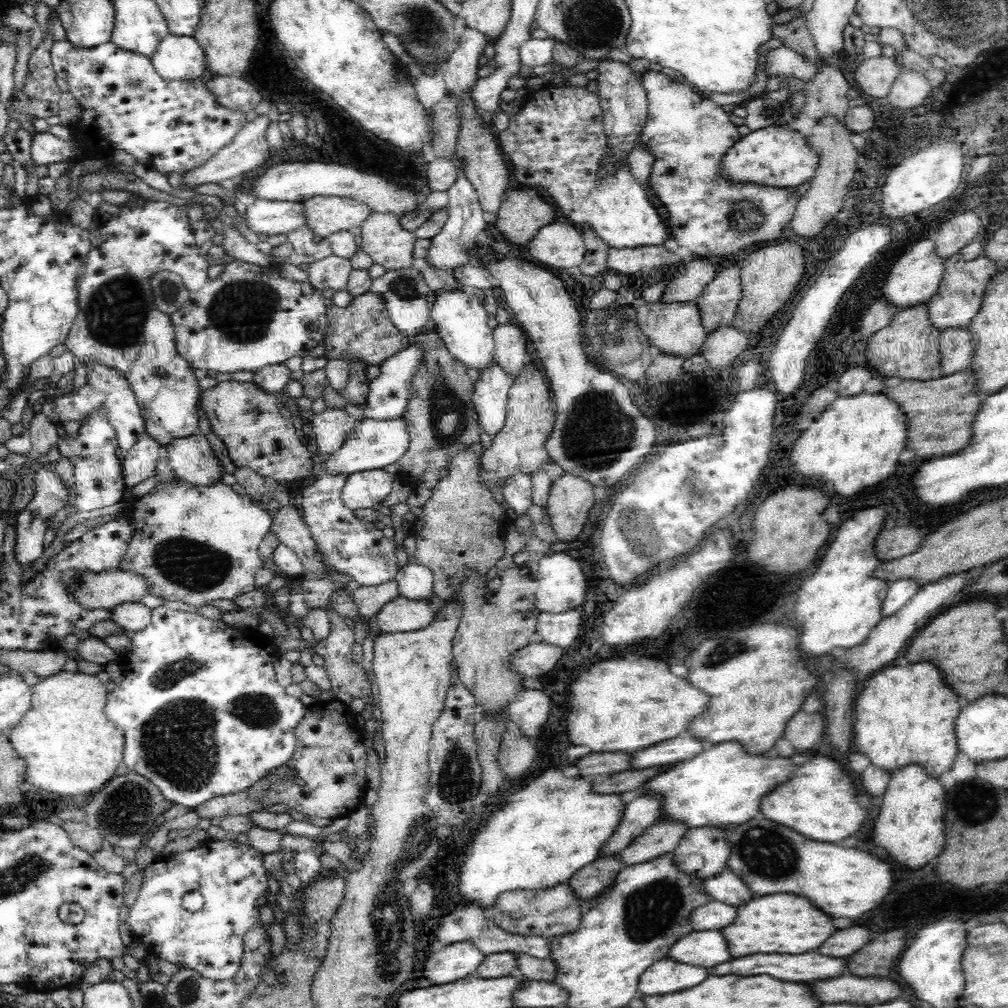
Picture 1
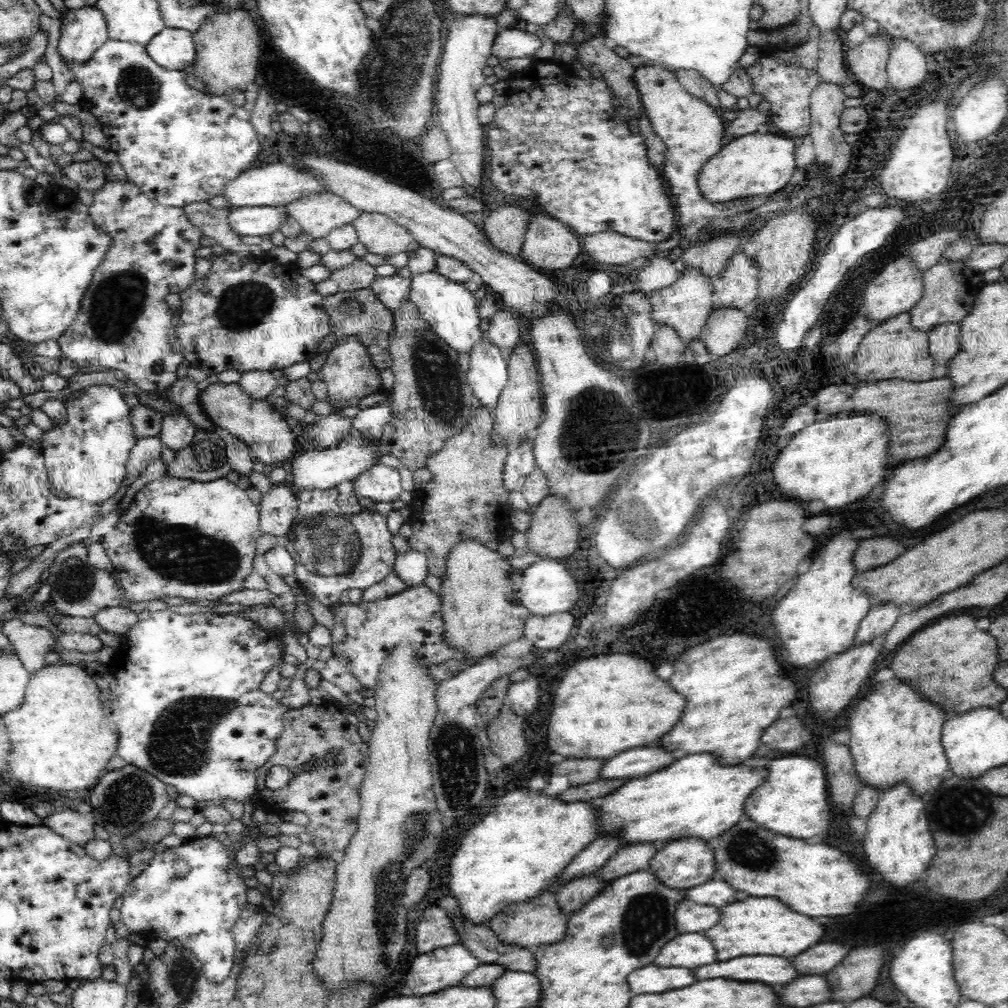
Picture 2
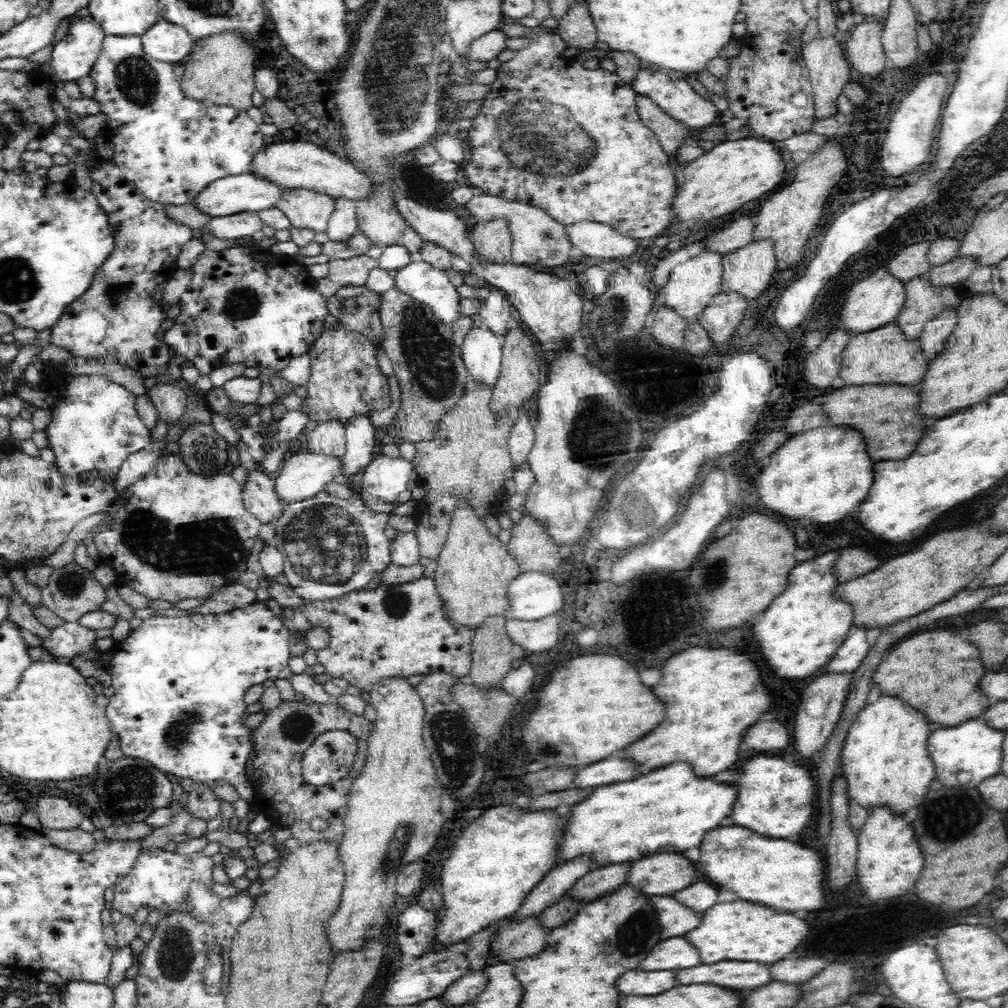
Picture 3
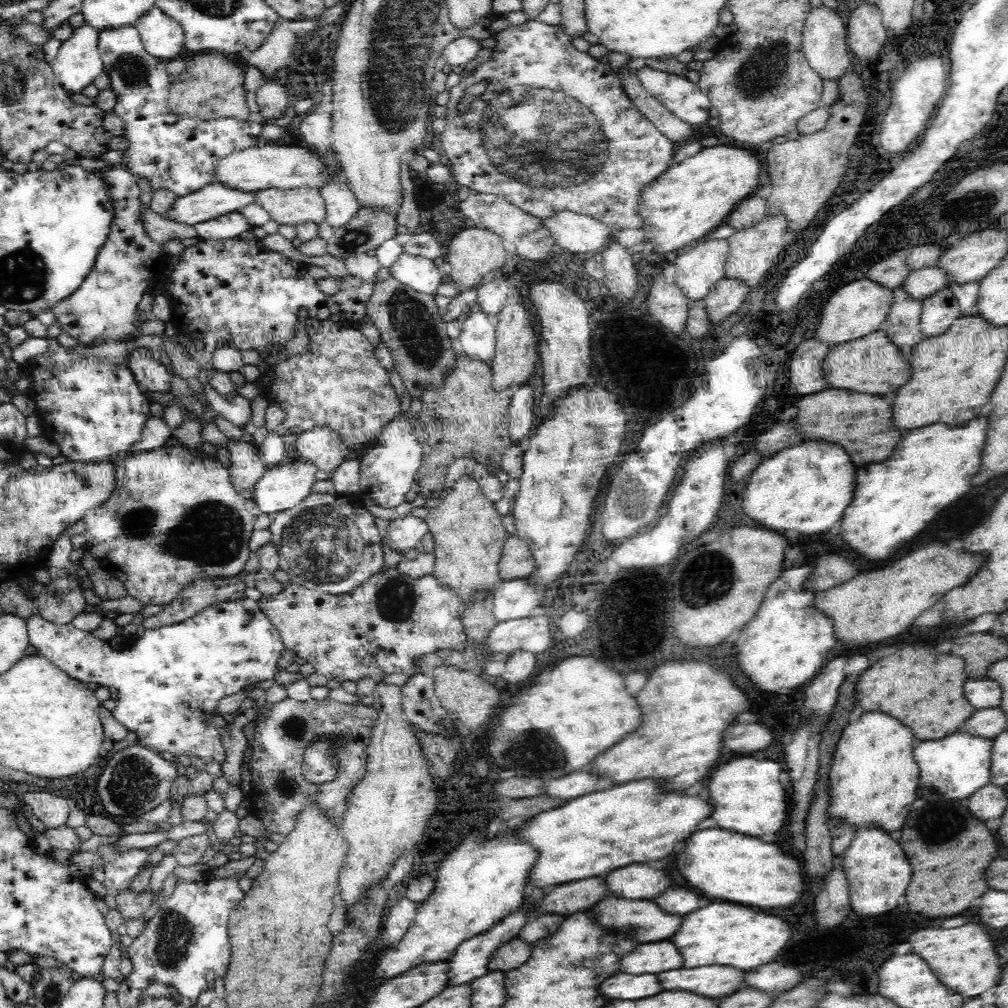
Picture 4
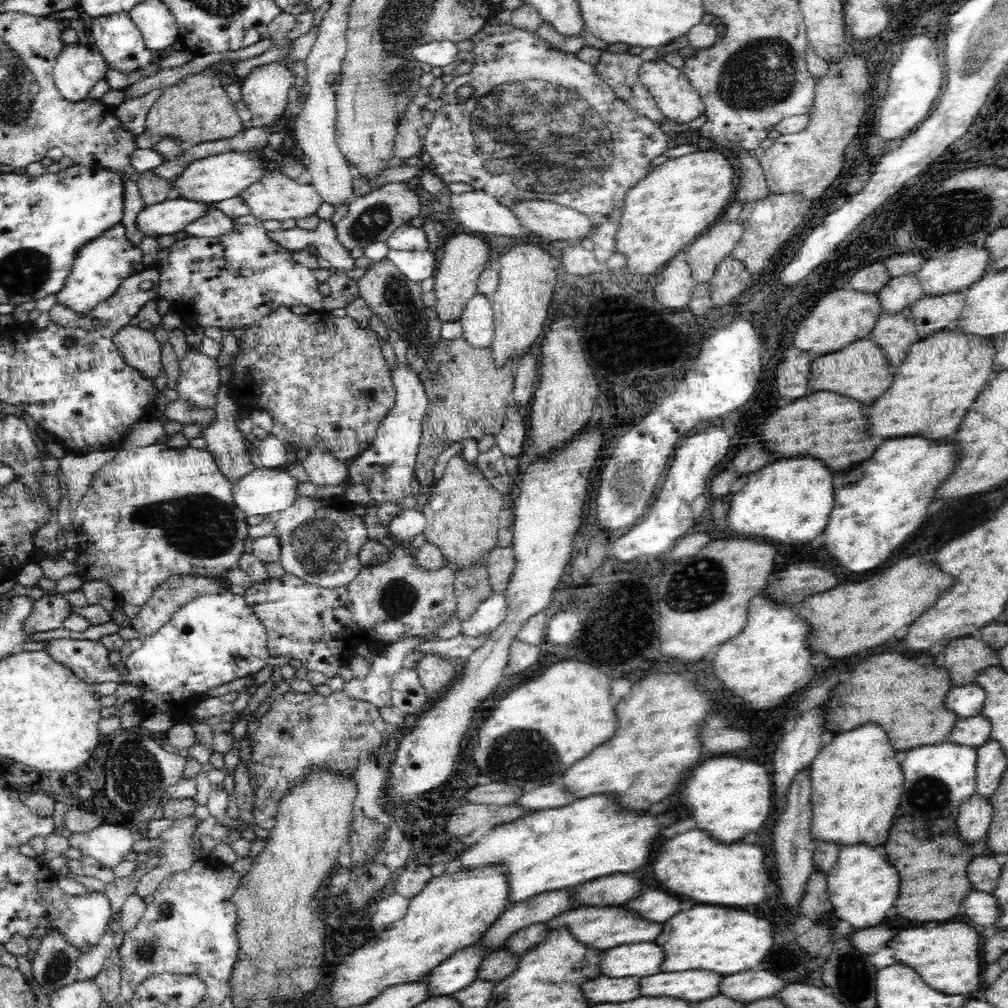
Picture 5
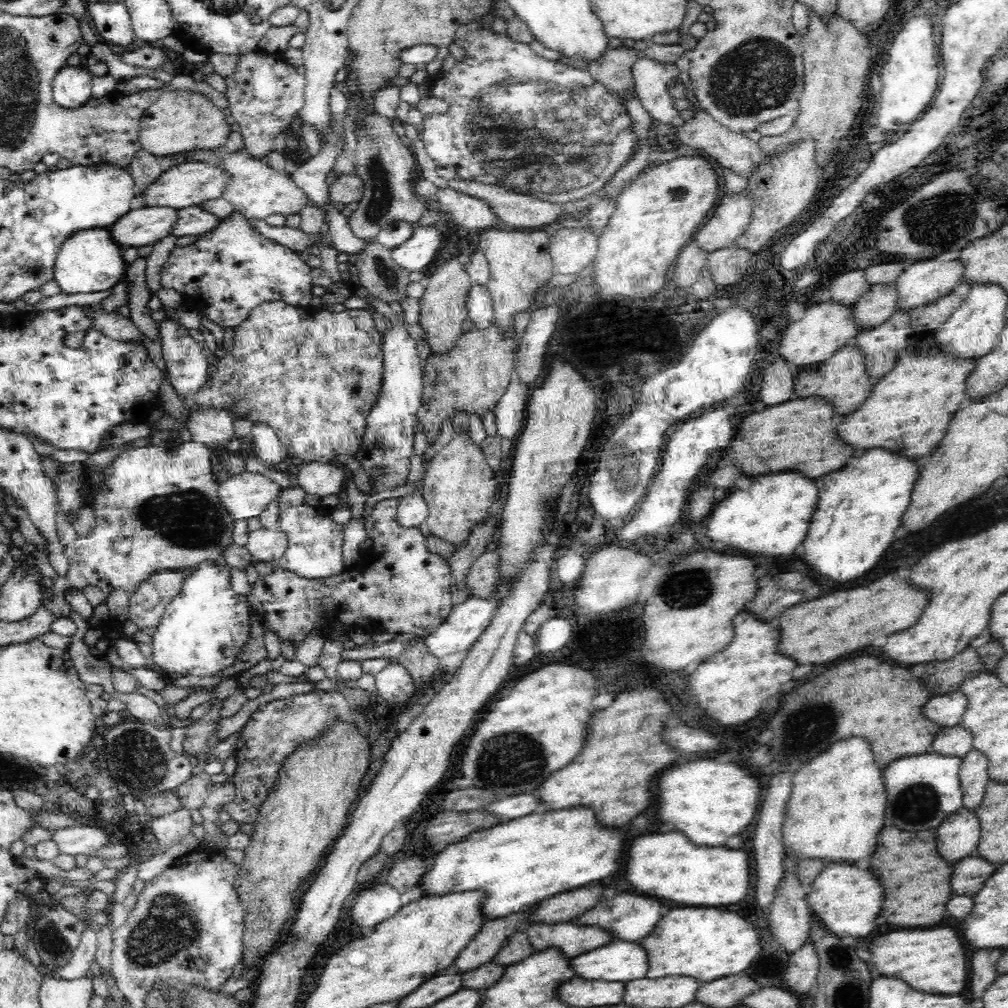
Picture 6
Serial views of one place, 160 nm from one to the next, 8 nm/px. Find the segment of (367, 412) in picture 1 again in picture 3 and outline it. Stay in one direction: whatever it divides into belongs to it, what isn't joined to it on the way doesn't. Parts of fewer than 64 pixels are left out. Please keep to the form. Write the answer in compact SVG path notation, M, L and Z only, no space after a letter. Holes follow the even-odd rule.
M352 418L345 426L345 454L343 459L343 474L349 479L349 490L355 492L351 479L362 468L368 466L378 448L378 429L372 421Z

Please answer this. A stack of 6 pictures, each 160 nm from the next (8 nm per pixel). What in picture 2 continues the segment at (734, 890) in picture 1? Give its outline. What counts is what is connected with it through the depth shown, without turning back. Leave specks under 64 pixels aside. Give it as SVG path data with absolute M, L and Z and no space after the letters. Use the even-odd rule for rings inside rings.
M712 880L684 891L684 898L708 906L726 906L728 902L738 902L736 892L724 880Z

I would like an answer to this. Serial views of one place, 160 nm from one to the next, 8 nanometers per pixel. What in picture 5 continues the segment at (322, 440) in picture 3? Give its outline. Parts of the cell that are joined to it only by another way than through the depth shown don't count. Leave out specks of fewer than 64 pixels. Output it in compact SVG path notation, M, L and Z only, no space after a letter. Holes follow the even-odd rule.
M316 446L301 463L308 474L308 482L317 486L340 486L348 481L348 463L337 460L321 446Z

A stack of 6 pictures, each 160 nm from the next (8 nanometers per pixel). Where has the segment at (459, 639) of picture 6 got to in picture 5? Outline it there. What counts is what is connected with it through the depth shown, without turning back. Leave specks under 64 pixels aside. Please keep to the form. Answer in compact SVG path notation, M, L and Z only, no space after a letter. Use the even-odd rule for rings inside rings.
M492 594L470 614L468 620L461 624L460 635L475 637L482 633L492 632L505 618L505 594Z

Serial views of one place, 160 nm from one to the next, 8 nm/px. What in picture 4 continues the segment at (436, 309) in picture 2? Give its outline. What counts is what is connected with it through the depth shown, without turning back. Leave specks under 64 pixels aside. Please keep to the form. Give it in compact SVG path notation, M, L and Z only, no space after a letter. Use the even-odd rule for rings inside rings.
M406 253L402 255L390 268L391 276L412 290L438 296L438 286L443 283L443 269L439 269L431 259Z

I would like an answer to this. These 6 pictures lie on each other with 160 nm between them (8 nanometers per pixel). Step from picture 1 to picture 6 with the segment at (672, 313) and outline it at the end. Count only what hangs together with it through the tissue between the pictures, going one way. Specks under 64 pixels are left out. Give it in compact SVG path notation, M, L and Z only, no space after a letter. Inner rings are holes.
M726 194L714 210L714 216L700 230L695 231L692 239L698 248L710 254L733 244L748 228L752 204L754 197L750 200L746 194Z

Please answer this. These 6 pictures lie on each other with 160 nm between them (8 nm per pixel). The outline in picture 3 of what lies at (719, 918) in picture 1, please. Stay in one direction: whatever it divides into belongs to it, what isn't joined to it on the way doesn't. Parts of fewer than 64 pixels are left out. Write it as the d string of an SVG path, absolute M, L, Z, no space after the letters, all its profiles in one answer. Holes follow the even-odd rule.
M671 895L654 896L650 898L652 907L658 912L658 920L662 926L662 938L674 938L684 936L696 922L700 922L700 912L688 910L686 906L673 900Z

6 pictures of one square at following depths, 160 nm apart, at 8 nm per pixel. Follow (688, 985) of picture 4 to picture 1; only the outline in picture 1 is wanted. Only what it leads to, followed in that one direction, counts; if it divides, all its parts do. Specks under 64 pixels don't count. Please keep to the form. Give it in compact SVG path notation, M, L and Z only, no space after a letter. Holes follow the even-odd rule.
M816 952L808 954L752 954L746 958L734 958L730 962L724 962L720 966L714 966L708 970L708 974L726 976L726 974L740 974L740 976L756 976L756 974L770 974L778 980L786 982L810 982L810 980L826 980L836 978L846 972L846 958L820 958Z

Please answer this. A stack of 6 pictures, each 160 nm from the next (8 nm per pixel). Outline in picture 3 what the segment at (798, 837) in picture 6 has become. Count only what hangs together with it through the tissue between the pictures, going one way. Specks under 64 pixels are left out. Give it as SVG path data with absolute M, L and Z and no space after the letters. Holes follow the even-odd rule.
M896 697L878 698L874 703L867 704L852 721L841 749L842 766L845 780L845 796L850 794L850 800L866 807L868 810L884 805L889 812L900 816L912 814L914 806L924 802L927 794L935 782L933 778L933 762L925 751L925 743L934 731L932 724L928 724L921 712L909 708L908 704Z

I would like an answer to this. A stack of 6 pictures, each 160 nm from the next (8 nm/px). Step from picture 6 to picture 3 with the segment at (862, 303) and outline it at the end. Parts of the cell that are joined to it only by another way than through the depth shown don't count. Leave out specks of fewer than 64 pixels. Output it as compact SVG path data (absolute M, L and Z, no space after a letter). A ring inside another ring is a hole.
M957 256L950 262L936 266L931 265L925 280L928 280L928 284L935 288L952 286L960 281L965 281L976 269L977 266L973 260Z

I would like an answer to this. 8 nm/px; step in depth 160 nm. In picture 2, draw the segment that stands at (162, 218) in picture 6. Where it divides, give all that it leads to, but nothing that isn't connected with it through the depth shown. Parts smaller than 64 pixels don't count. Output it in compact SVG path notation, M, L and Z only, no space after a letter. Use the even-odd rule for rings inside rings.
M284 162L270 163L262 166L262 168L254 167L248 169L240 174L238 178L225 183L221 189L232 206L240 207L281 207L298 200L298 198L302 198L304 195L314 192L327 192L317 178L313 178L311 174L308 174L305 170L300 170L300 168L284 165Z

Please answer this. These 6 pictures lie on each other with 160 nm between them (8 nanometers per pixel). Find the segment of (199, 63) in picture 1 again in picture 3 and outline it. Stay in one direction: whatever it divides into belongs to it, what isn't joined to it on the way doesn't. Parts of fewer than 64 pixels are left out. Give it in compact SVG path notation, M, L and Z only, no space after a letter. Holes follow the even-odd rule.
M162 18L144 31L141 42L146 56L171 65L184 63L194 46L192 36L186 29Z

